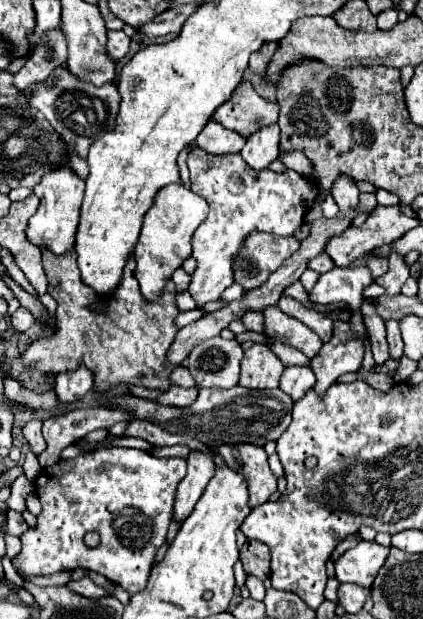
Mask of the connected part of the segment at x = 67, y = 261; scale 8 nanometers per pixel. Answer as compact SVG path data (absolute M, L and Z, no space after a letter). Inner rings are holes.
M44 248L42 258L46 276L50 280L48 294L58 302L58 326L52 336L34 340L20 354L20 362L24 364L24 368L40 370L42 374L60 374L74 370L76 364L86 364L94 370L96 390L106 390L108 386L116 386L122 382L168 390L168 374L172 372L172 366L164 366L166 350L170 348L178 332L174 326L174 318L178 316L174 302L174 282L166 280L166 286L162 288L158 300L144 300L134 276L134 258L128 258L120 284L110 296L102 298L82 282L76 264L76 250L54 254L50 248ZM96 302L100 304L100 310L92 308Z

